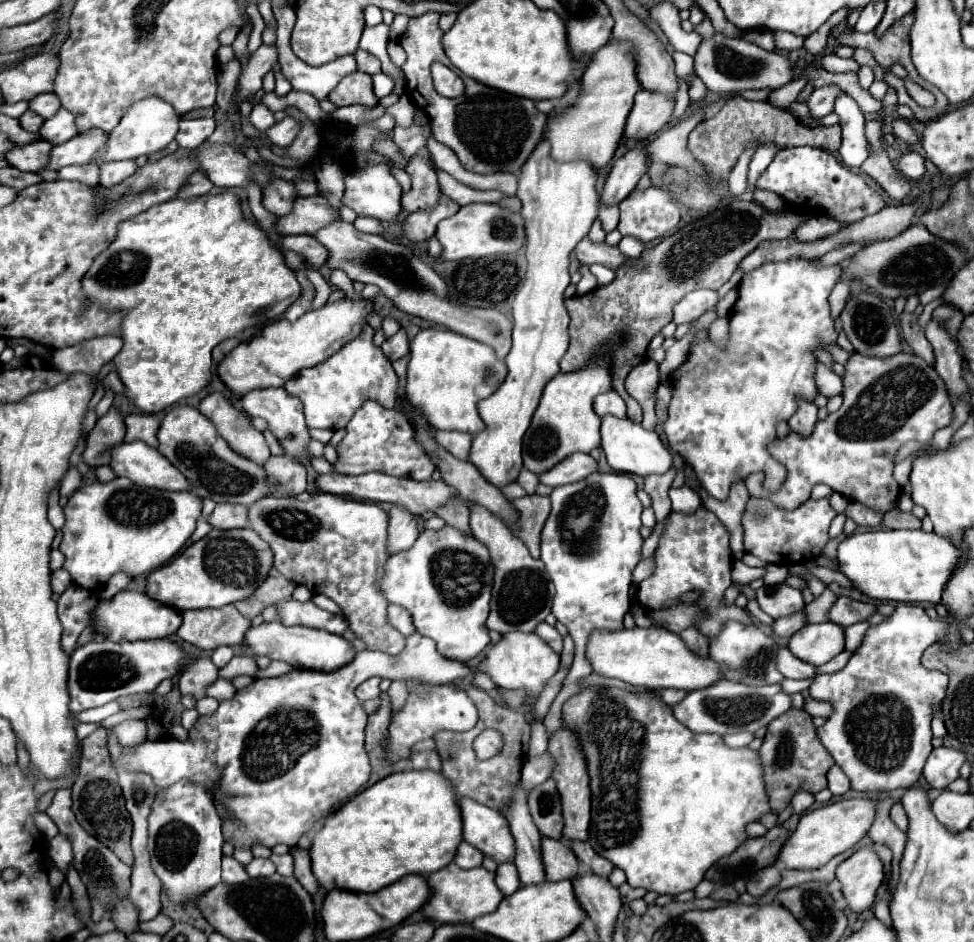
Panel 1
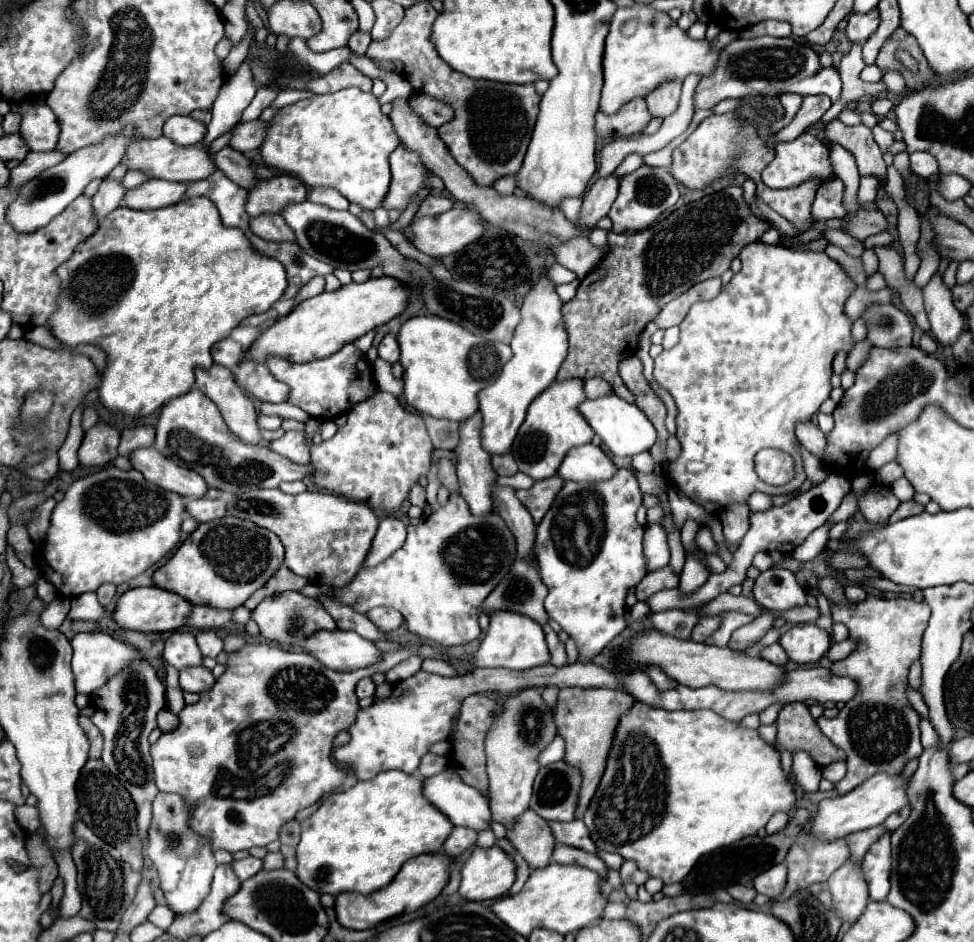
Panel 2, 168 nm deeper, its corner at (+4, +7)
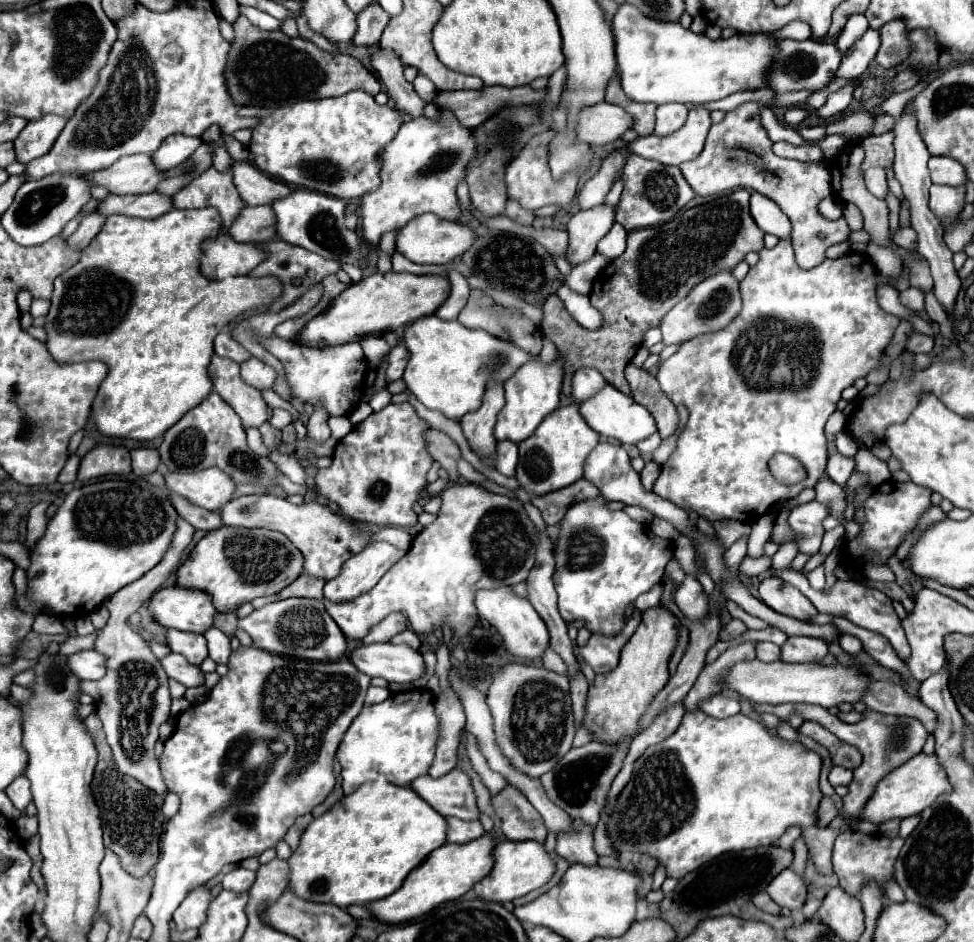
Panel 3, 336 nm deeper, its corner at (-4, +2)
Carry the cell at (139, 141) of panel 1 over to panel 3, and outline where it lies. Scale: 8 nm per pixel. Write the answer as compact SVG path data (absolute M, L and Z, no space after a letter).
M49 175L49 179L27 181L15 193L11 207L1 215L1 223L9 237L19 245L41 245L57 237L63 227L81 211L91 199L91 187L83 175Z

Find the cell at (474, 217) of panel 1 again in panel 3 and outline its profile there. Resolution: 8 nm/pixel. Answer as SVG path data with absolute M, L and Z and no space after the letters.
M423 213L413 217L407 225L403 225L397 231L397 251L407 257L413 263L433 263L433 265L443 265L451 263L457 255L463 255L475 241L475 233L463 225L463 223L453 223L447 219L439 219L433 213Z

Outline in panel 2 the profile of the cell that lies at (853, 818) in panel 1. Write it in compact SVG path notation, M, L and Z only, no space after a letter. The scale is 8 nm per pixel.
M875 774L863 784L859 784L855 790L835 796L835 798L825 798L819 802L817 814L813 816L811 828L809 828L809 838L813 840L823 840L823 842L833 842L839 838L847 838L849 834L855 834L865 828L873 828L885 822L885 818L899 808L907 806L905 798L905 786L907 780L901 778L901 774L891 776L891 774Z

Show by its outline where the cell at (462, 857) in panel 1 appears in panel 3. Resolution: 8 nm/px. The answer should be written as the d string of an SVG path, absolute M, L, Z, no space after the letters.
M447 817L447 825L449 825L447 843L467 843L467 841L473 841L485 833L479 819L463 821L459 817Z

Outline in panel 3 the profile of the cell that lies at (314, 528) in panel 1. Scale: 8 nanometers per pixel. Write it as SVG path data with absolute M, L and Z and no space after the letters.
M279 495L237 497L221 509L221 523L229 527L247 527L247 529L261 527L283 533L305 555L305 573L325 581L333 579L341 571L343 563L349 557L357 555L369 543L367 531L359 529L355 523L333 513L329 507L319 505L315 501L293 505Z

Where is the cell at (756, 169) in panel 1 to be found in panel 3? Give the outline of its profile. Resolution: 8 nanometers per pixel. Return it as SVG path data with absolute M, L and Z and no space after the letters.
M847 85L847 87L843 87L843 89L839 89L837 93L829 95L827 103L817 111L817 115L819 115L819 117L833 117L833 115L843 113L843 111L849 107L851 99L853 99L855 87L857 87L857 85Z

